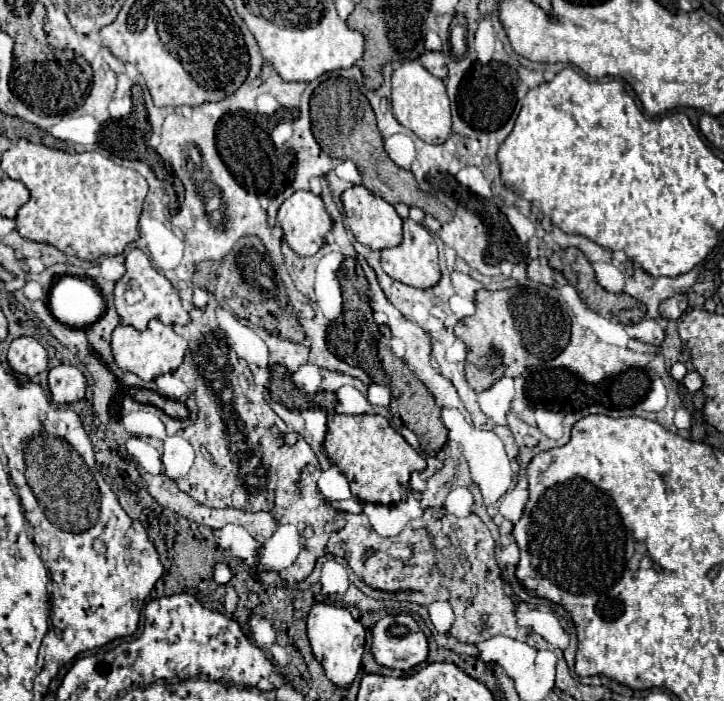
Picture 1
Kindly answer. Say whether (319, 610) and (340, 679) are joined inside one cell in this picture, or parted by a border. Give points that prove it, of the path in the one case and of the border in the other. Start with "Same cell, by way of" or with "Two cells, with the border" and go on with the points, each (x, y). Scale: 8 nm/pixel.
Same cell, by way of (341, 668)

